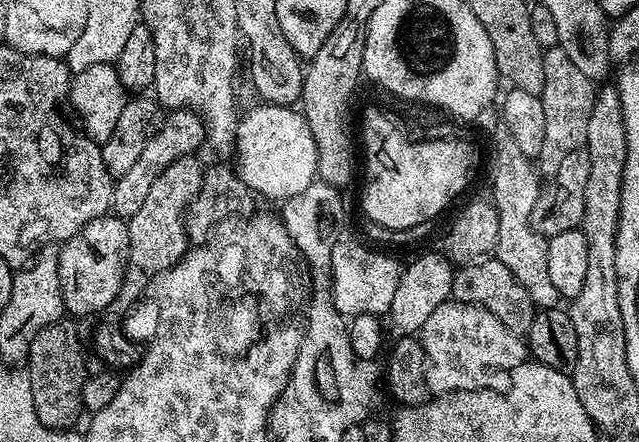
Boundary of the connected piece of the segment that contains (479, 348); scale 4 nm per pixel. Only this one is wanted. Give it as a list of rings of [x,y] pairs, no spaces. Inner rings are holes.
[[[448,299],[425,320],[421,340],[427,356],[427,387],[435,395],[482,389],[506,393],[511,386],[511,373],[529,357],[524,338],[509,331],[497,315],[480,305],[466,305],[454,299]]]

